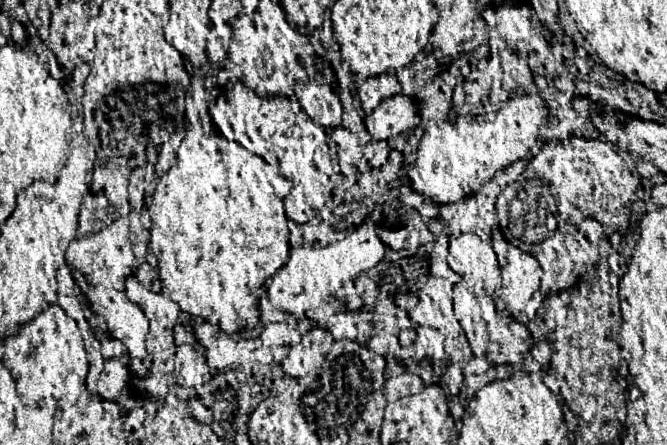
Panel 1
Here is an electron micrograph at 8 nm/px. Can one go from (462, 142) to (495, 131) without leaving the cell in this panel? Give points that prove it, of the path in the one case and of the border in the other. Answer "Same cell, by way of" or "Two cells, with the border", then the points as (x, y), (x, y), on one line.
Same cell, by way of (461, 144), (469, 144), (486, 132)

